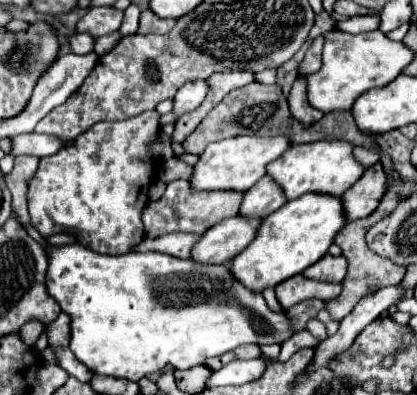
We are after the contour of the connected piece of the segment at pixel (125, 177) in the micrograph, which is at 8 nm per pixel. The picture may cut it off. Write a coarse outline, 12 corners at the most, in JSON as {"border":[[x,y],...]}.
{"border":[[159,113],[99,121],[29,183],[31,225],[129,253]]}

